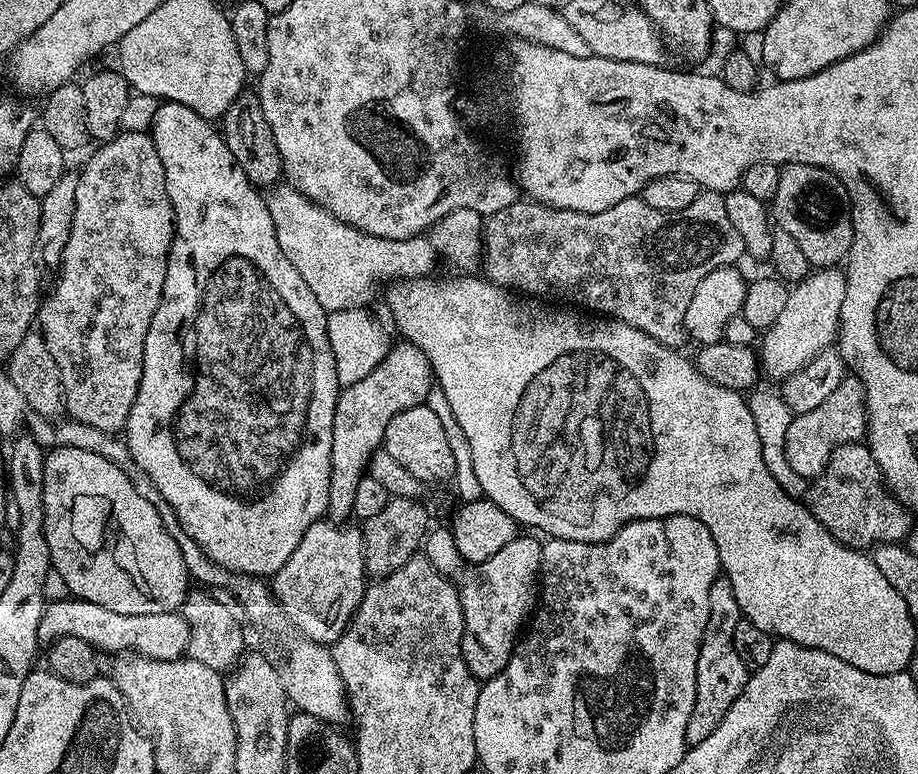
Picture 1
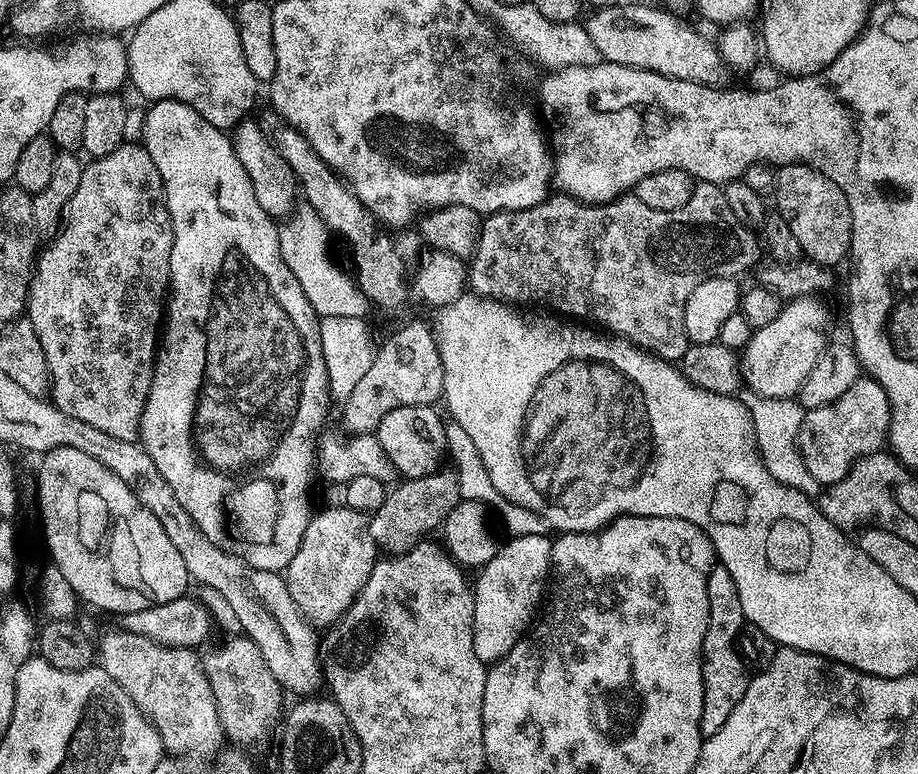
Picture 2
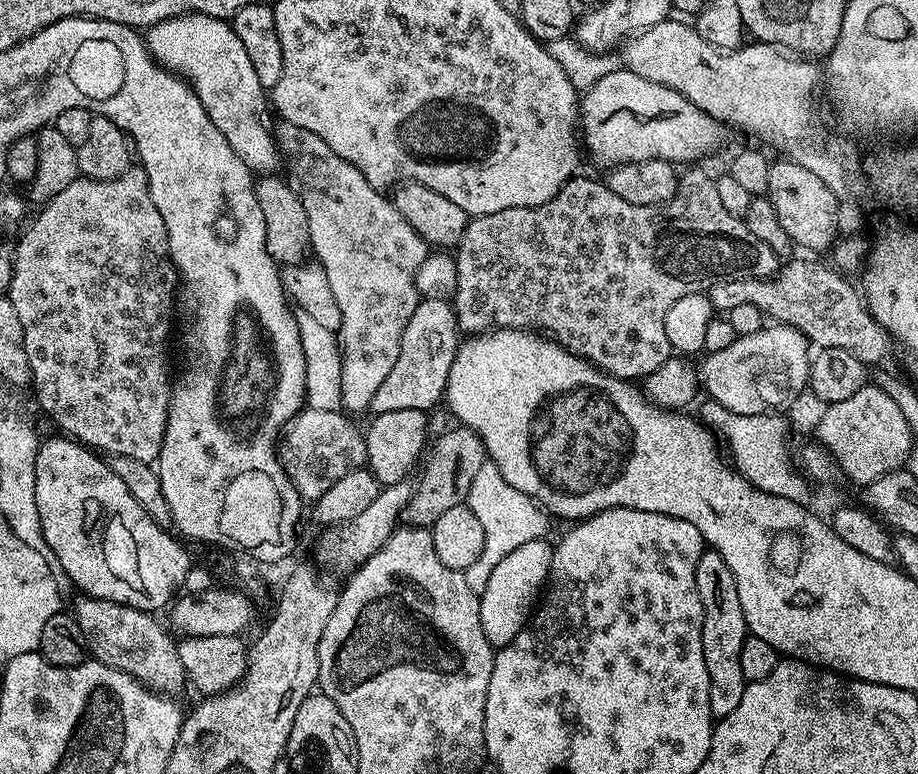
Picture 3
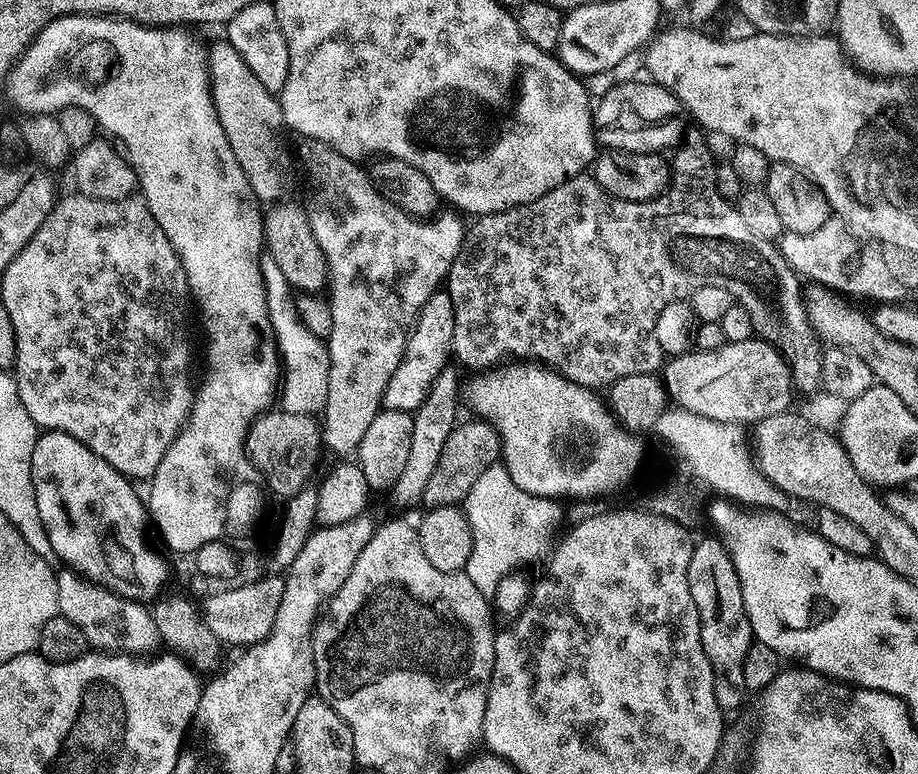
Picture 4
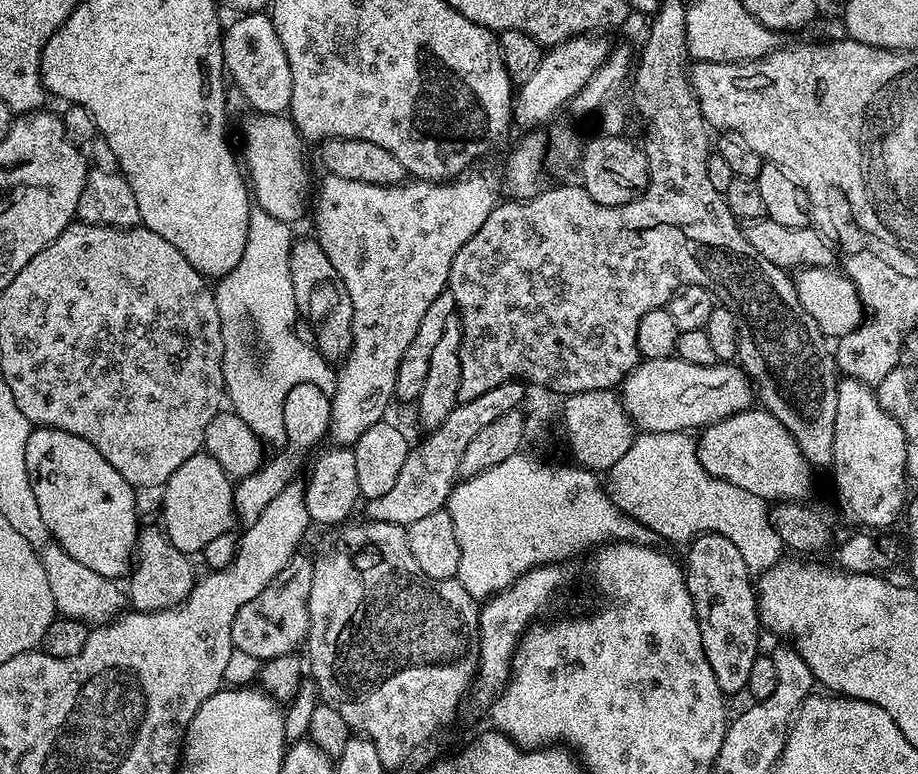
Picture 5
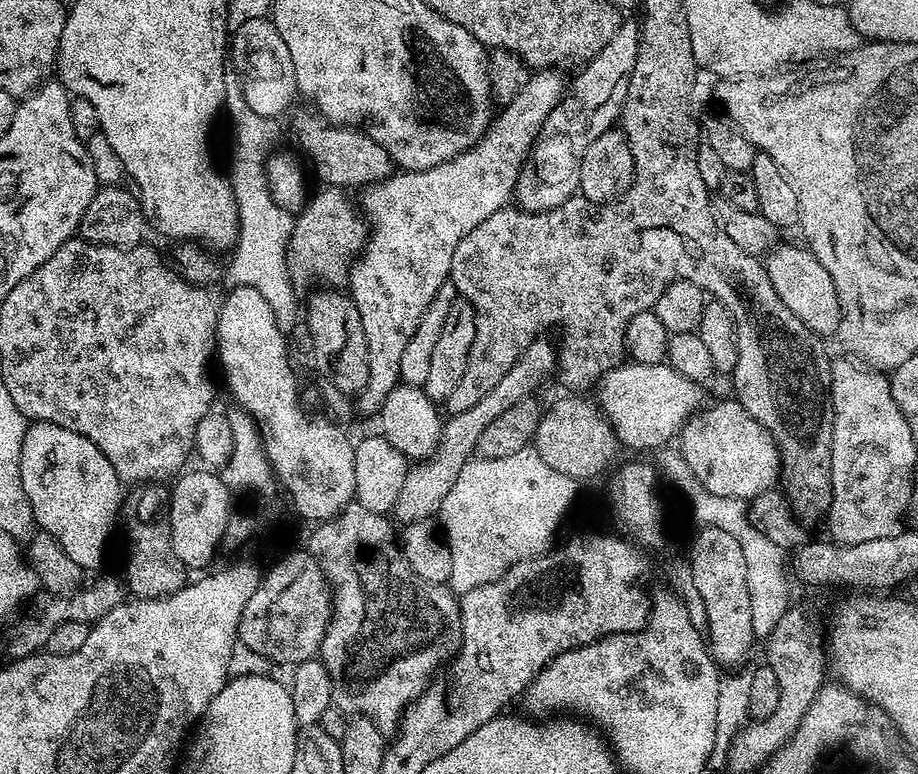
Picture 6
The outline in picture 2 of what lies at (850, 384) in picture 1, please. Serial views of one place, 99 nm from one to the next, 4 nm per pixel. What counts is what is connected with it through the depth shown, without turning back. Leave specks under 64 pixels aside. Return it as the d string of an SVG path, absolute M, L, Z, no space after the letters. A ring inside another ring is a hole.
M861 378L834 402L805 411L802 430L798 434L800 453L806 462L806 470L827 486L846 478L846 474L864 456L881 451L889 443L892 407L888 392L878 381Z

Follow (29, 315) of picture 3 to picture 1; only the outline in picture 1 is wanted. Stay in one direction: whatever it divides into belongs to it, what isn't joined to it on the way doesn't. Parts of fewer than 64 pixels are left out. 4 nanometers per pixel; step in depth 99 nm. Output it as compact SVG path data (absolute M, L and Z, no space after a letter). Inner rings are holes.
M121 131L120 135L115 136L113 140L105 140L99 145L100 148L88 161L84 164L84 169L79 169L78 172L78 198L74 202L74 222L70 230L70 242L66 242L66 250L62 254L62 262L58 269L60 277L56 280L56 285L52 288L52 293L43 297L38 313L38 331L43 336L46 342L46 347L50 350L50 355L54 358L55 365L58 366L58 374L62 378L62 390L64 391L64 412L67 413L71 419L78 422L86 422L86 426L98 426L98 430L106 430L113 434L120 434L127 429L128 419L130 418L130 406L134 406L134 398L138 398L138 382L142 378L142 358L144 357L144 347L146 346L146 330L150 330L150 322L154 318L154 310L158 310L160 299L162 298L162 290L166 282L166 274L168 273L168 255L172 249L172 239L176 236L176 215L172 209L172 203L168 197L166 190L166 170L162 170L162 158L158 158L158 150L154 150L154 142L148 132L128 132Z

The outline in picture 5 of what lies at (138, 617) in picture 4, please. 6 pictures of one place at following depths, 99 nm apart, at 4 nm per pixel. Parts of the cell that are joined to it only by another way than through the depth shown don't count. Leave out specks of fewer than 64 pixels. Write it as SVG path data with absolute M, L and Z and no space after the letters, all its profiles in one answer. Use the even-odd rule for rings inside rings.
M58 543L45 544L39 553L50 594L54 594L56 610L61 617L80 620L89 626L103 626L112 623L125 611L126 592L117 581L89 570L87 566L82 566L82 562L74 562L74 558L70 558L70 554L66 554Z

